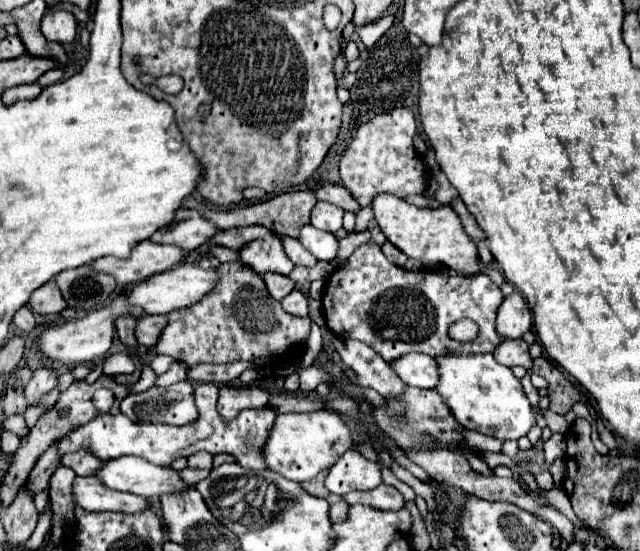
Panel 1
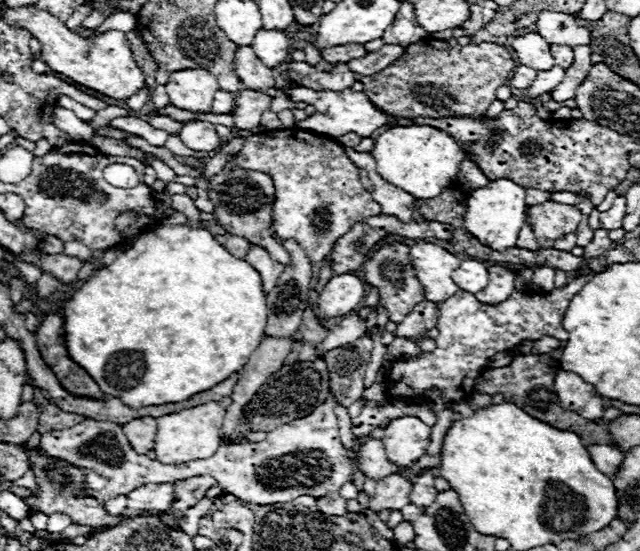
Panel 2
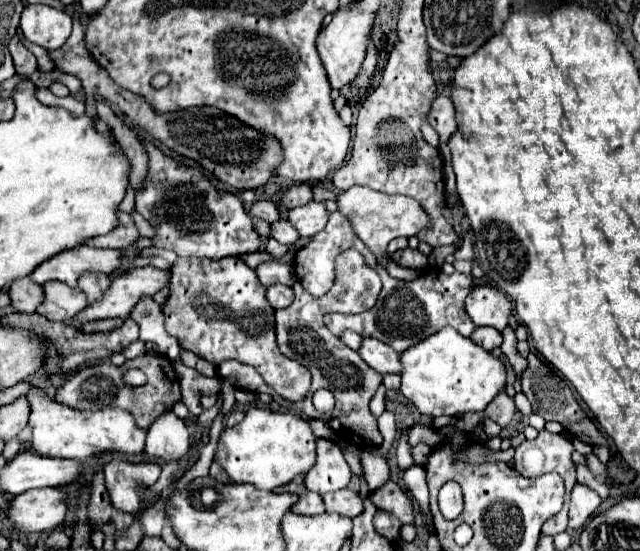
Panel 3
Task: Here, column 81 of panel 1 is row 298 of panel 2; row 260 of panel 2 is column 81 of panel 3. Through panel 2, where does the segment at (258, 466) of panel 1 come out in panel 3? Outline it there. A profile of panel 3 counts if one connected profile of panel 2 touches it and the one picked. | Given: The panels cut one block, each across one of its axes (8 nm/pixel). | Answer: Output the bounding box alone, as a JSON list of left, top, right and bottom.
[26,388,146,460]

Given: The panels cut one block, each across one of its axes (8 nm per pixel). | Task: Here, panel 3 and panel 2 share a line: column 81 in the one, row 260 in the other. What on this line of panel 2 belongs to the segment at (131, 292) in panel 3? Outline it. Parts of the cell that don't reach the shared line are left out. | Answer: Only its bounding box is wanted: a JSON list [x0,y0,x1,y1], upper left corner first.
[236,128,380,264]

